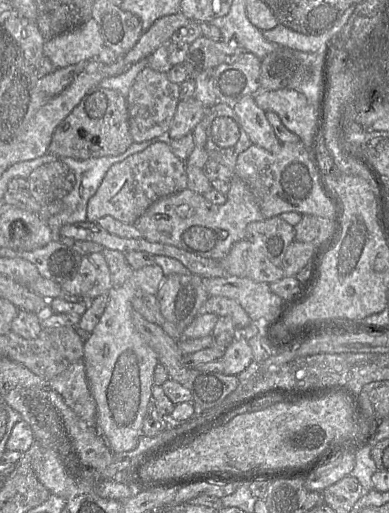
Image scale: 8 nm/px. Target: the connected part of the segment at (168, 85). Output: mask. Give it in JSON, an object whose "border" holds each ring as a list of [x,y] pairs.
{"border":[[[145,67],[135,78],[126,96],[129,131],[133,142],[141,143],[168,132],[178,102],[179,85],[171,82],[166,73]]]}

